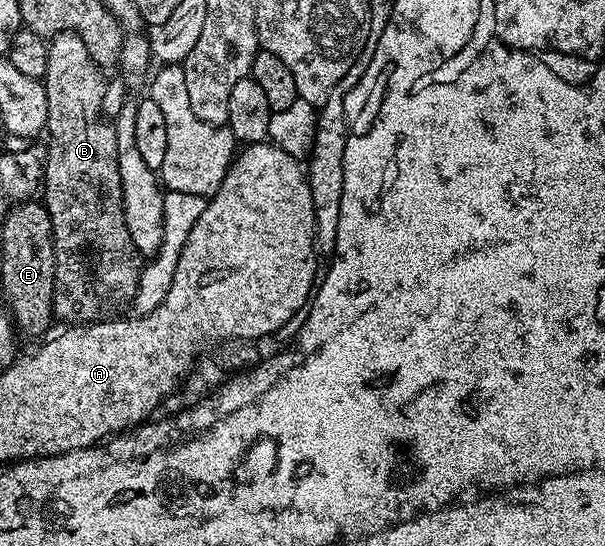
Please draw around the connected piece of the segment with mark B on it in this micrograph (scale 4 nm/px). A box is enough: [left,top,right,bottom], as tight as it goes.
[43,33,143,325]

